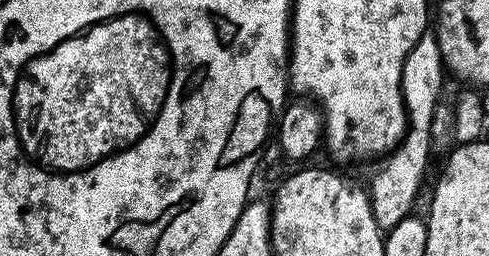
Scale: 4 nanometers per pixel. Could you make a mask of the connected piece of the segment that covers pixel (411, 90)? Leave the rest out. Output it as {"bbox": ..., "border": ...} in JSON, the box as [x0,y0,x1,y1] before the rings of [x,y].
{"bbox":[369,31,445,232],"border":[[[426,31],[404,61],[401,76],[401,94],[404,95],[406,112],[406,135],[396,148],[380,160],[369,186],[372,215],[382,232],[388,232],[399,221],[412,214],[421,189],[425,167],[431,158],[431,129],[434,111],[440,102],[445,68],[434,32]]]}

